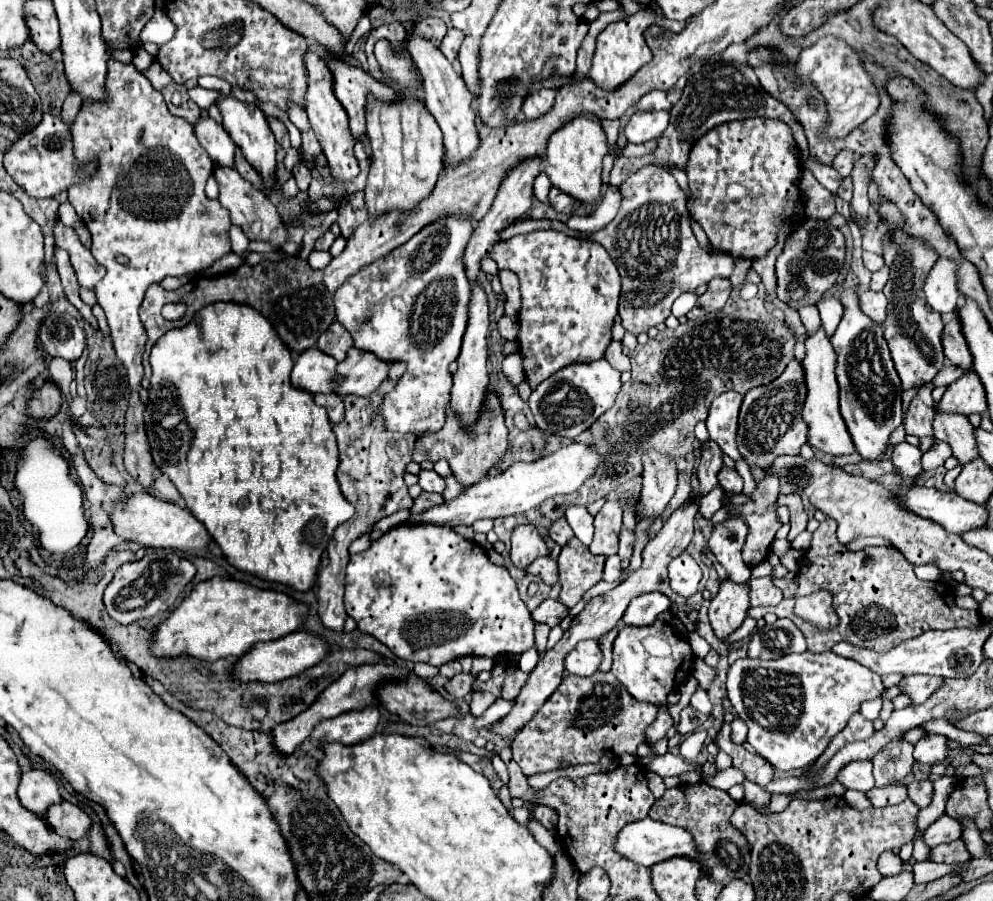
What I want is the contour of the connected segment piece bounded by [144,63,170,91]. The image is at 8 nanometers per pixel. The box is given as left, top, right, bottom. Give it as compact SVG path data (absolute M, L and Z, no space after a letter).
M152 63L146 71L144 71L144 75L148 77L148 81L152 83L152 87L154 89L164 89L166 85L168 85L168 81L170 81L170 77L168 77L168 73L160 67L160 65L156 65L156 63Z

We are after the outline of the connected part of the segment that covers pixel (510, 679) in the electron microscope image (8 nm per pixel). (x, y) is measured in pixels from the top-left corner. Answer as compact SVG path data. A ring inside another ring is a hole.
M516 669L512 675L508 675L502 683L502 699L514 699L520 693L526 679L528 679L528 673L524 673L520 669Z

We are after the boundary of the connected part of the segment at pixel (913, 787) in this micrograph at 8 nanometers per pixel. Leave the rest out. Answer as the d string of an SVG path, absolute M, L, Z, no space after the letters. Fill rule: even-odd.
M912 781L908 785L908 799L914 805L918 805L920 809L928 807L932 801L932 783L930 781Z

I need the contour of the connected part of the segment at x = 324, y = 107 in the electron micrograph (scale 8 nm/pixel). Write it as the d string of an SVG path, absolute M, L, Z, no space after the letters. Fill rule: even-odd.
M308 49L304 57L304 67L308 69L308 89L306 89L306 113L310 119L310 127L314 135L318 137L326 157L328 165L332 169L332 175L338 181L352 181L358 175L358 161L354 157L354 137L348 127L348 115L344 107L336 101L336 95L332 93L332 73L328 65L324 65L324 57L320 57L316 51Z

